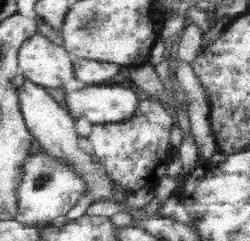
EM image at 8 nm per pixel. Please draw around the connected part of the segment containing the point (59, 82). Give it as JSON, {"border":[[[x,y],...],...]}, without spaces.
{"border":[[[40,33],[34,34],[32,38],[28,38],[19,52],[19,66],[25,79],[29,79],[31,82],[46,88],[61,89],[64,88],[66,82],[77,78],[75,60],[76,55],[64,47],[64,42],[51,42],[50,38]]]}

